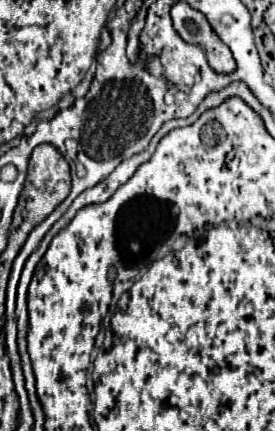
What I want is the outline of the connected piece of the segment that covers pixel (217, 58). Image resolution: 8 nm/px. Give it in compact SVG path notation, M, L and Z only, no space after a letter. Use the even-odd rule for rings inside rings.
M209 25L199 29L197 35L199 35L199 39L195 39L195 41L205 49L207 61L215 73L233 73L233 69L237 69L237 63L233 61L229 47L223 45L215 35L211 35ZM201 31L203 31L203 37L201 37Z

